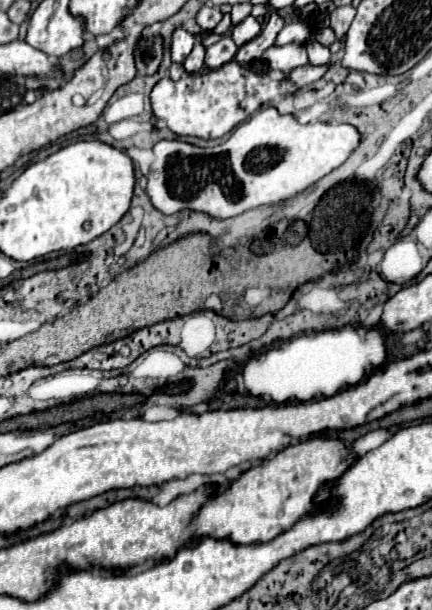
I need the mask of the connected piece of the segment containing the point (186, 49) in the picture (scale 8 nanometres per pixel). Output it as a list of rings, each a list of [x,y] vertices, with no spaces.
[[[178,27],[172,33],[172,43],[170,43],[170,57],[174,63],[184,63],[184,59],[190,55],[194,47],[194,35],[190,35],[186,29]]]

